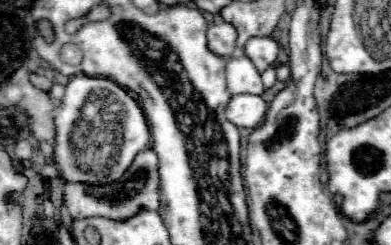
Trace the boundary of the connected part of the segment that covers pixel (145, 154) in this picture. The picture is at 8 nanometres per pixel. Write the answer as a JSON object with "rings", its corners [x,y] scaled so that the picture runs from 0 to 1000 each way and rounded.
{"rings":[[[389,608],[353,624],[343,665],[312,714],[307,739],[281,755],[230,755],[230,747],[169,747],[164,820],[184,894],[220,886],[271,886],[286,902],[322,902],[348,878],[348,861],[394,861],[404,853],[404,657]]]}

